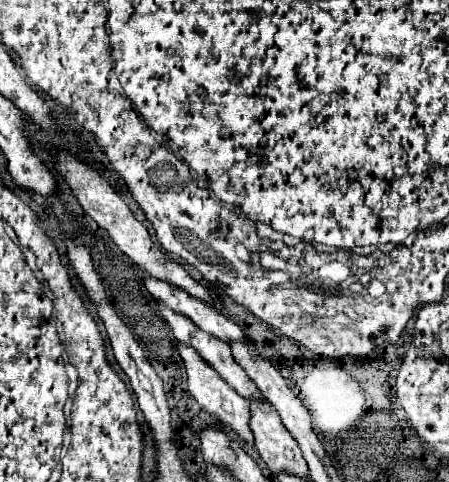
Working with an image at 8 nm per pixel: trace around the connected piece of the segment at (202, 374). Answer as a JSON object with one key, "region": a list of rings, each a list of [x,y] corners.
{"region":[[[179,344],[179,354],[181,354],[181,358],[185,362],[185,368],[187,368],[191,396],[201,404],[201,408],[205,408],[209,414],[217,416],[219,422],[223,422],[227,428],[231,428],[237,434],[239,440],[243,440],[249,446],[255,446],[255,438],[253,438],[253,432],[251,432],[251,426],[249,426],[251,410],[249,410],[247,400],[243,400],[231,386],[227,386],[223,382],[223,378],[219,374],[215,374],[193,348],[185,348],[183,344]]]}

